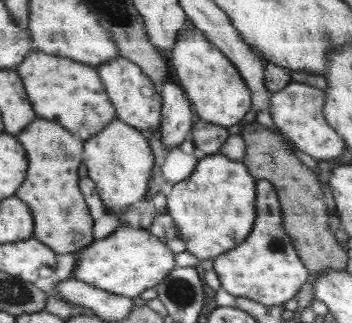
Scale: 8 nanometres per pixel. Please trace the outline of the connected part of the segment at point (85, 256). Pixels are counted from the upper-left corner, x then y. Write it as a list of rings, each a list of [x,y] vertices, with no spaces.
[[[118,226],[103,239],[92,242],[90,246],[76,251],[76,272],[72,277],[88,284],[100,287],[112,294],[124,295],[133,299],[144,290],[160,284],[174,268],[174,254],[167,243],[160,241],[148,229]]]

